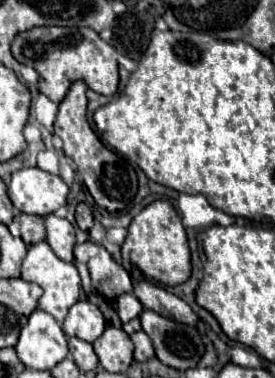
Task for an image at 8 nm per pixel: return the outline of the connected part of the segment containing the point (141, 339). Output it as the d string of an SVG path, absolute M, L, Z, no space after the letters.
M143 329L141 331L135 331L131 335L131 341L135 343L135 361L147 361L147 359L155 357L153 343L151 343L151 339L147 337L147 333Z

